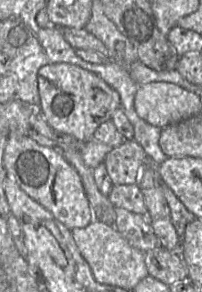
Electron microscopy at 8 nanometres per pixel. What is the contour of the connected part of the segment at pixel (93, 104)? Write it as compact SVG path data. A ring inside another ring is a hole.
M54 63L41 67L37 76L40 96L39 109L46 122L55 130L70 135L77 141L93 139L96 129L111 120L114 112L120 108L120 96L102 78L93 72L69 63Z

